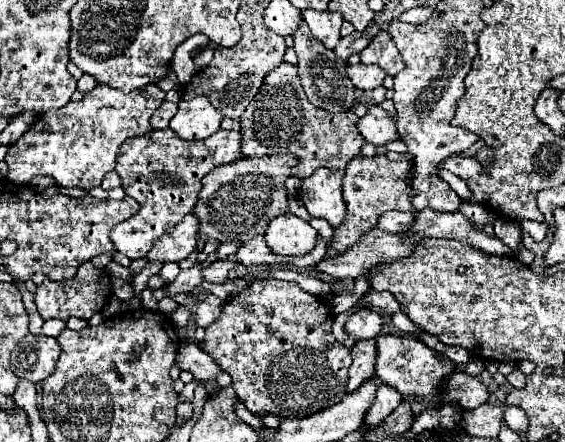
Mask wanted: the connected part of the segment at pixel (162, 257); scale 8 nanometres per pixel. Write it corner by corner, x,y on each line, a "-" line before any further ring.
194,214
184,216
184,220
164,234
154,248
148,252
148,262
182,262
196,250
198,220

